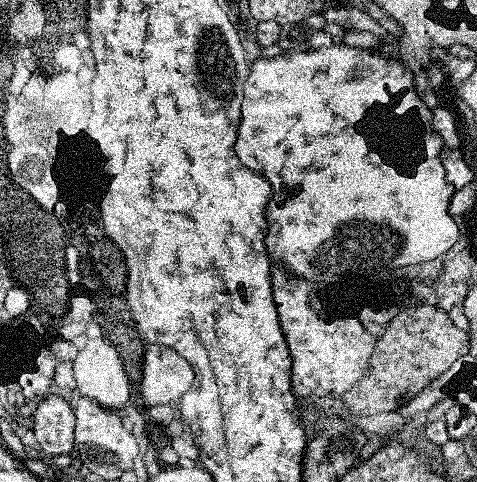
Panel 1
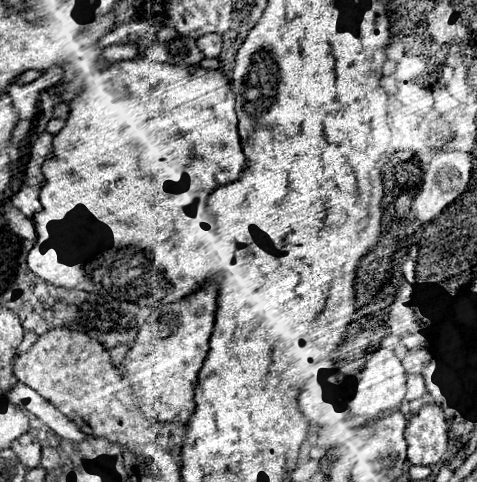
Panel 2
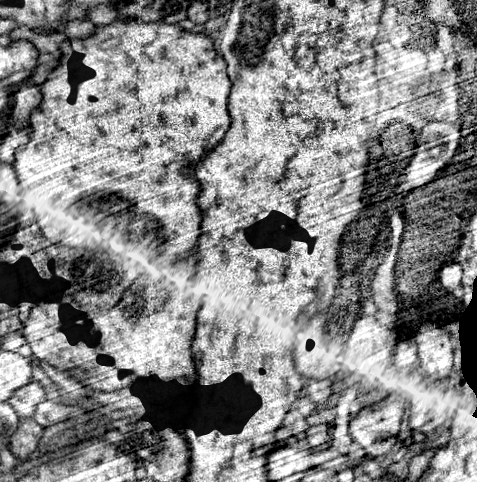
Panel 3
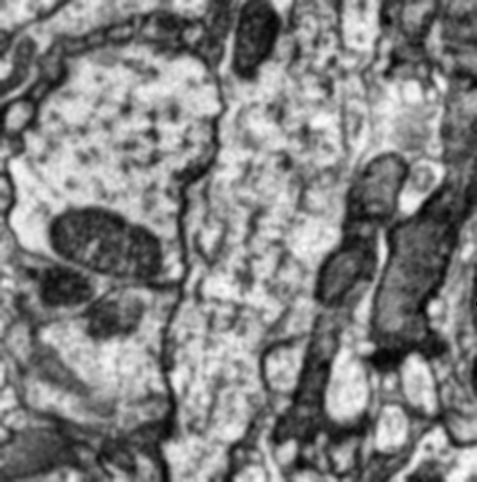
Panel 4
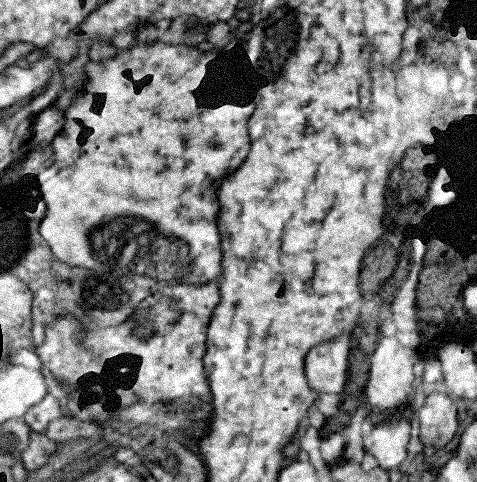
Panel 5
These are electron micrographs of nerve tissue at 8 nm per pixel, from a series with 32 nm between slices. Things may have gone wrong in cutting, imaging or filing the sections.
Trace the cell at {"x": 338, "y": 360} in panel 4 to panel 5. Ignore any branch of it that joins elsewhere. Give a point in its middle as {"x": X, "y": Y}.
{"x": 393, "y": 367}

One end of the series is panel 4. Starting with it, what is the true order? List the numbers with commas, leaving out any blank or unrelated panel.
4, 5, 3, 1, 2

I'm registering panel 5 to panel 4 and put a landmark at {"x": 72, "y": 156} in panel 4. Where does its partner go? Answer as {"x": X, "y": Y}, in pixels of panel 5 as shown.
{"x": 104, "y": 164}

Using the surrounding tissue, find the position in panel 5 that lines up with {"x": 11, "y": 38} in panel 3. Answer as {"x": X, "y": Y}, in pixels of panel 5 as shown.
{"x": 32, "y": 61}

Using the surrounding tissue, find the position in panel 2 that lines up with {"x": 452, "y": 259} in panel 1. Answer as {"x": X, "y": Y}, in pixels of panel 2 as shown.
{"x": 34, "y": 286}

